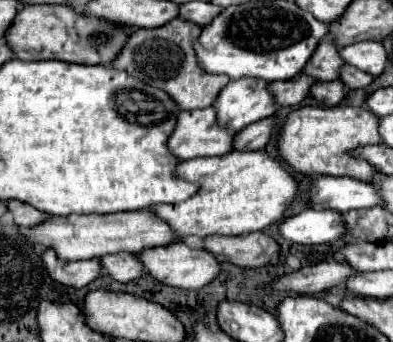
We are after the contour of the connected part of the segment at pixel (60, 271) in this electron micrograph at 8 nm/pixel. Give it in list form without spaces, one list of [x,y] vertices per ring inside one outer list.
[[[45,249],[43,263],[47,265],[49,275],[63,285],[69,287],[85,287],[91,281],[95,281],[101,275],[101,261],[89,259],[89,261],[59,261],[51,249]]]

